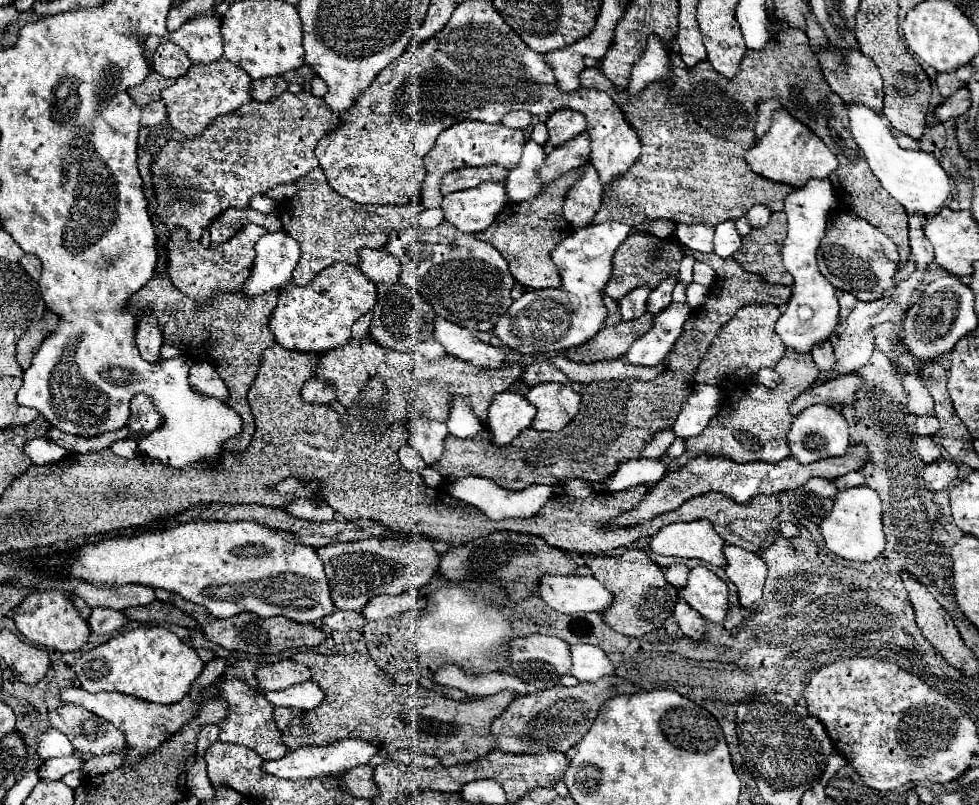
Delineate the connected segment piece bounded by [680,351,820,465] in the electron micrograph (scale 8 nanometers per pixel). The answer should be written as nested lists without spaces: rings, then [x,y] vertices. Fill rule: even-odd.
[[[786,351],[786,355],[776,363],[774,369],[782,377],[782,383],[778,387],[770,389],[764,385],[750,385],[744,389],[736,389],[722,399],[720,413],[710,421],[710,427],[706,427],[702,435],[684,441],[686,451],[680,457],[680,465],[700,455],[710,455],[710,457],[720,455],[736,463],[748,463],[748,461],[776,463],[790,455],[786,433],[794,417],[788,413],[788,407],[802,391],[814,385],[814,379],[818,377],[820,371],[814,367],[814,361],[810,359],[808,353],[796,353],[796,351]]]

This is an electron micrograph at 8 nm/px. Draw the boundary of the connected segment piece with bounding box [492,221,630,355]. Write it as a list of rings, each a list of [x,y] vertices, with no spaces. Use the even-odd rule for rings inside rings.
[[[616,221],[600,225],[586,225],[568,235],[552,251],[552,261],[560,271],[560,289],[528,289],[516,299],[504,315],[500,315],[492,333],[504,347],[518,353],[548,353],[566,351],[592,339],[602,329],[606,319],[606,307],[602,303],[604,287],[612,277],[612,257],[618,245],[630,235],[630,227]]]

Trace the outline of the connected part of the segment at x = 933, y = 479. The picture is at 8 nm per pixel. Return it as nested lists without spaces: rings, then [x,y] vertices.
[[[938,459],[934,463],[928,463],[924,467],[924,481],[930,491],[942,491],[946,489],[956,477],[958,477],[958,465],[952,461]]]

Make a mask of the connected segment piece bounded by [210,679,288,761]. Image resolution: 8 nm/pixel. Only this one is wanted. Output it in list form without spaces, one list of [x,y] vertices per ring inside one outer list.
[[[226,679],[226,681],[216,681],[214,691],[210,693],[212,699],[224,699],[228,703],[228,713],[226,717],[218,723],[220,735],[218,741],[224,743],[238,743],[254,749],[262,759],[282,759],[288,751],[288,747],[282,743],[282,735],[276,729],[274,721],[274,705],[264,697],[264,693],[250,689],[242,679]]]

